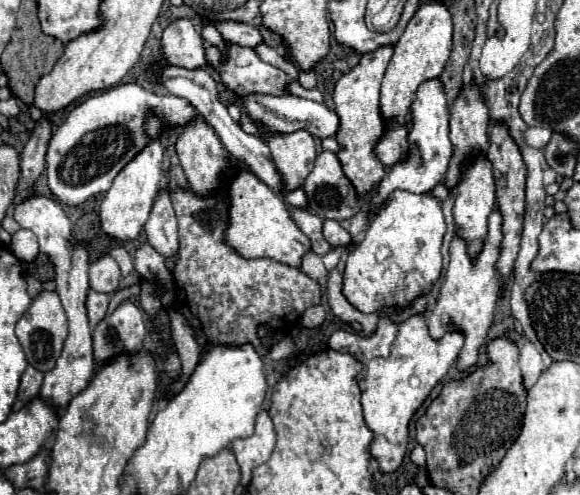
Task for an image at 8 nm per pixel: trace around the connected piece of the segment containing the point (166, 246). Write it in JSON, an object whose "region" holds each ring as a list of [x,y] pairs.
{"region":[[[167,189],[153,203],[149,219],[145,223],[145,235],[147,235],[147,243],[165,259],[167,269],[173,271],[179,251],[179,235],[177,235],[175,211]]]}

